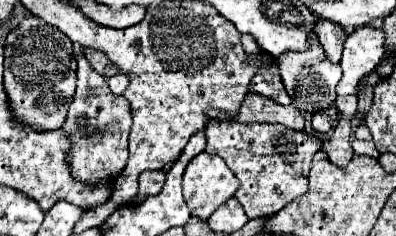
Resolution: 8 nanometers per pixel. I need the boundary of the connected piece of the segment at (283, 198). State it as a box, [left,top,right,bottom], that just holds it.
[206,120,322,218]

